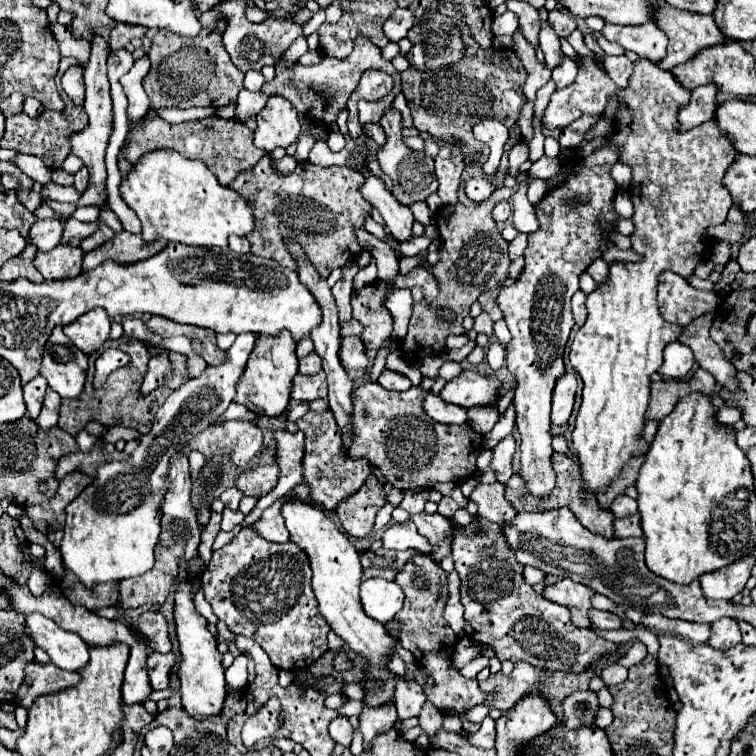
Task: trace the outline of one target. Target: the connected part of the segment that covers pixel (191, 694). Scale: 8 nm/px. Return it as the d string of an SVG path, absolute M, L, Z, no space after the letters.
M182 582L176 590L176 636L182 652L178 676L180 676L180 694L182 694L182 706L192 718L208 718L216 716L224 708L226 700L226 680L224 680L224 666L222 666L222 654L216 648L214 634L208 632L206 620L196 612L192 602L192 586L190 582Z

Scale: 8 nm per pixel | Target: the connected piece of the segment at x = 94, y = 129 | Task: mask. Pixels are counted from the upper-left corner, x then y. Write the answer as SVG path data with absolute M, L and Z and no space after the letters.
M94 36L91 40L92 50L90 62L84 68L84 82L86 82L86 104L84 104L84 112L90 118L90 124L72 134L70 138L70 146L72 146L72 154L78 156L90 170L90 184L86 188L86 192L82 194L82 198L76 203L67 204L52 201L45 198L44 202L59 215L71 216L78 207L88 206L88 204L102 204L106 202L106 164L104 164L104 152L106 152L106 144L112 132L112 98L110 98L110 82L106 78L106 58L108 58L108 44L101 36Z

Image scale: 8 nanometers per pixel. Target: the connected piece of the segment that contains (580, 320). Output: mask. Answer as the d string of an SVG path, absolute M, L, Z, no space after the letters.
M578 290L571 300L571 308L574 320L578 326L583 326L587 318L587 310L585 307L586 295L582 290Z

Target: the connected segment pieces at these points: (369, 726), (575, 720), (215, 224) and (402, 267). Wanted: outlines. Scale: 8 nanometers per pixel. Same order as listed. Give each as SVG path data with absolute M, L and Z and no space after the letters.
M386 704L380 708L364 708L360 714L360 732L364 736L364 748L368 750L368 742L376 738L376 734L388 732L398 720L394 704Z
M576 690L570 696L566 696L562 702L564 720L562 724L568 728L580 728L580 726L594 726L596 714L600 710L598 696L594 690Z
M156 150L146 154L128 174L128 180L120 184L120 196L124 202L138 214L142 222L142 238L146 242L154 240L168 240L168 242L182 242L188 246L200 248L228 248L228 236L248 236L254 230L254 210L246 198L234 194L232 188L220 186L214 174L204 166L200 160L188 160L172 150Z
M422 251L416 256L406 257L399 260L399 271L400 274L406 274L414 267L418 266L423 260L427 258L428 251Z

